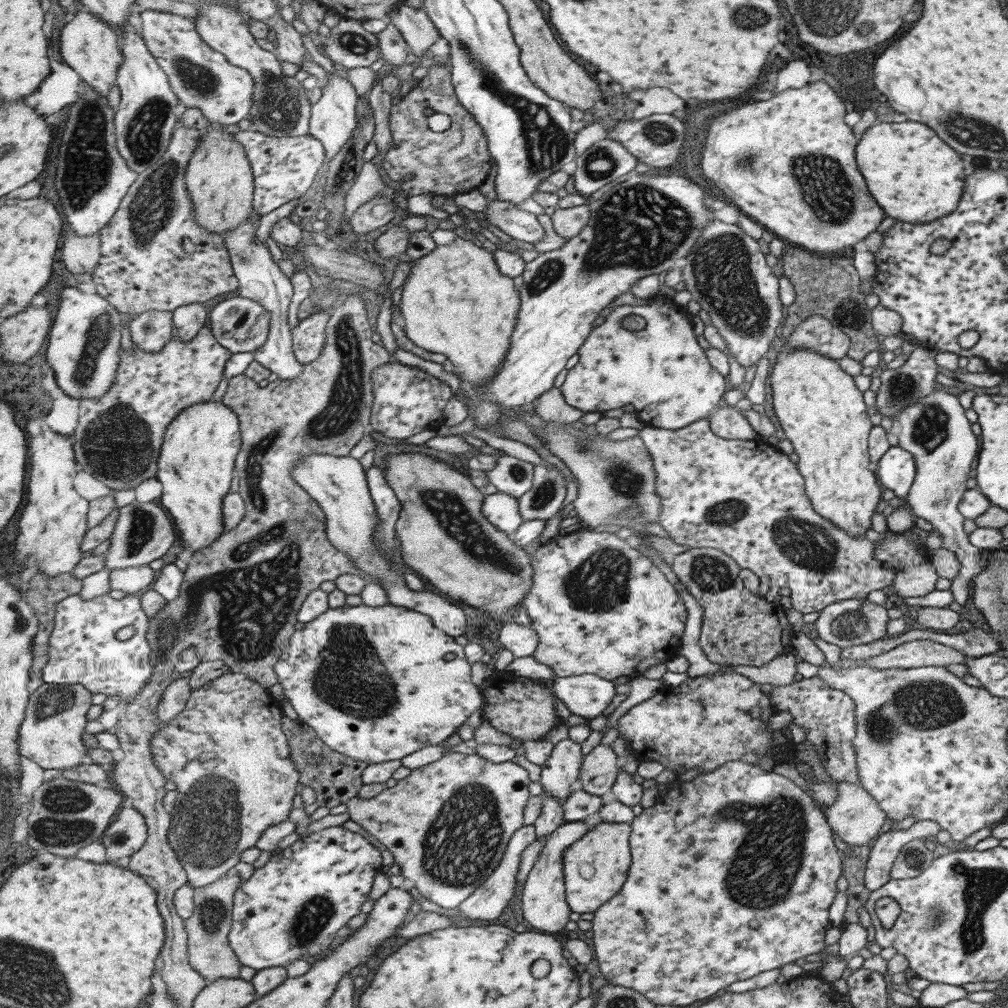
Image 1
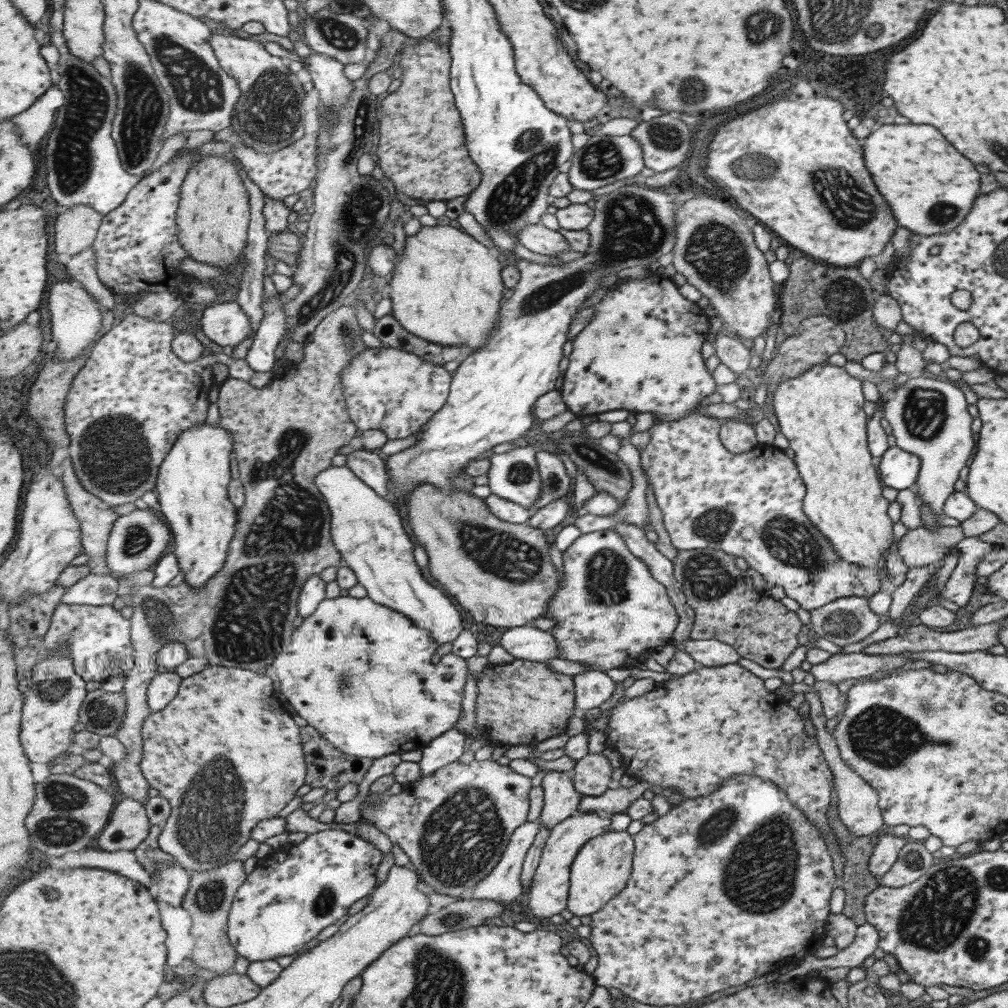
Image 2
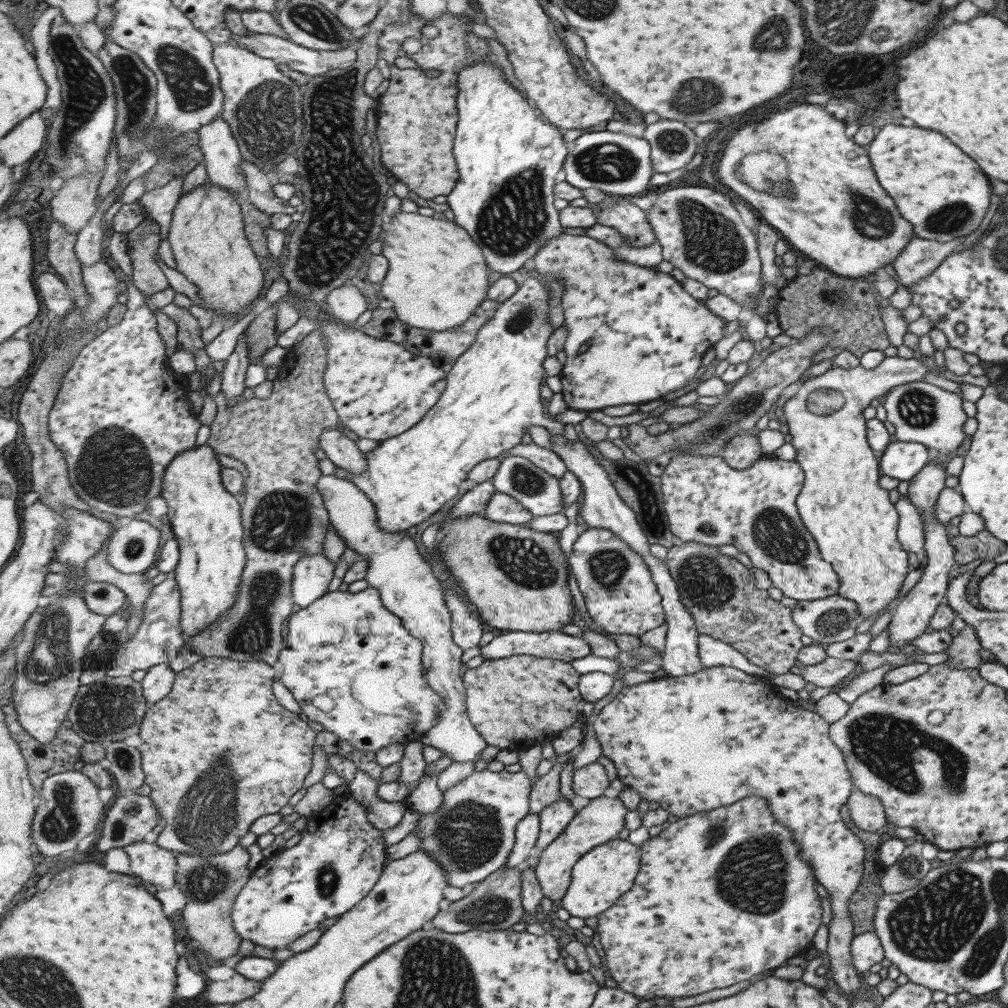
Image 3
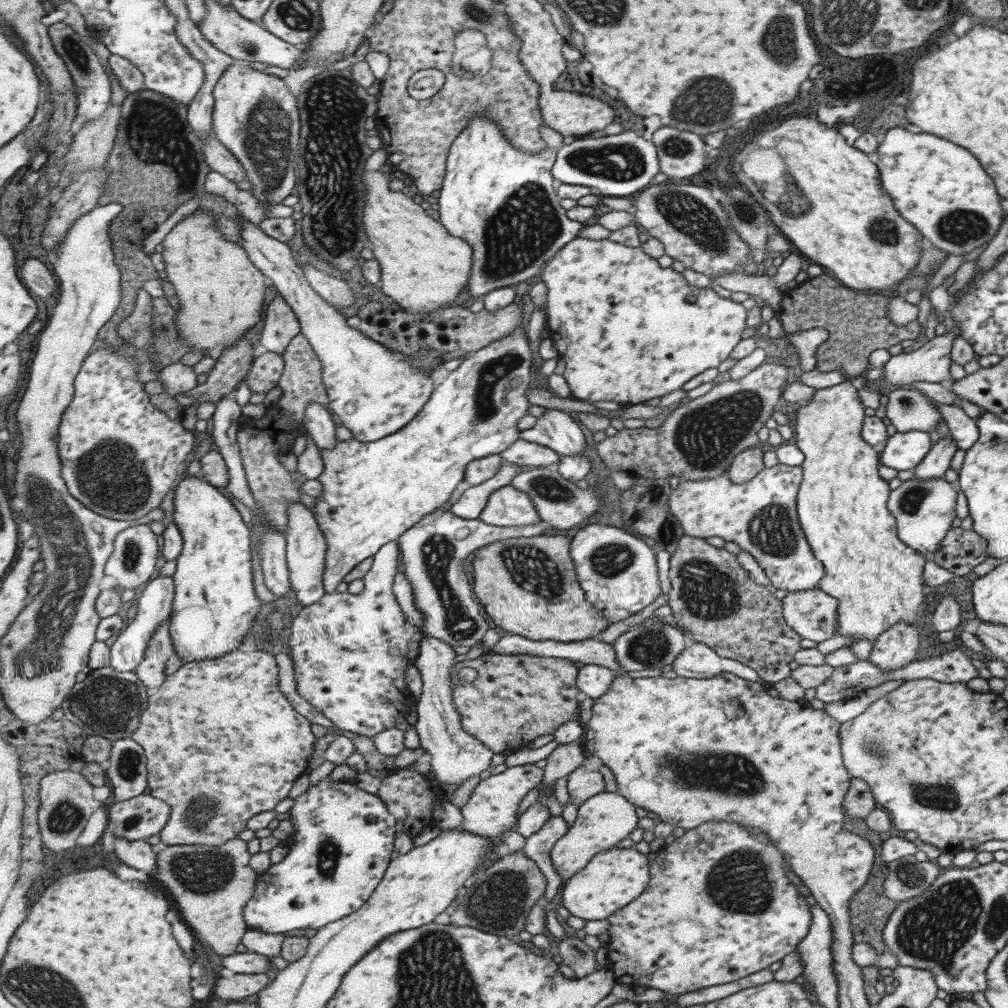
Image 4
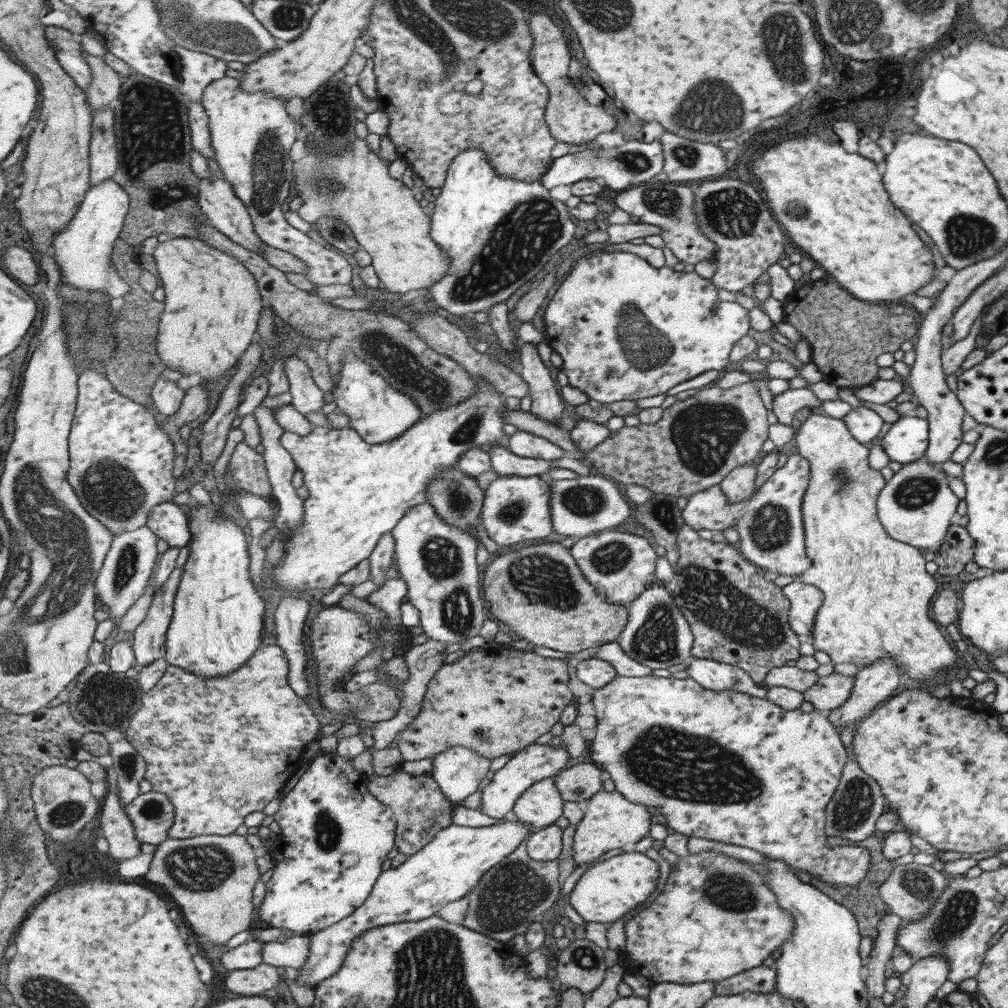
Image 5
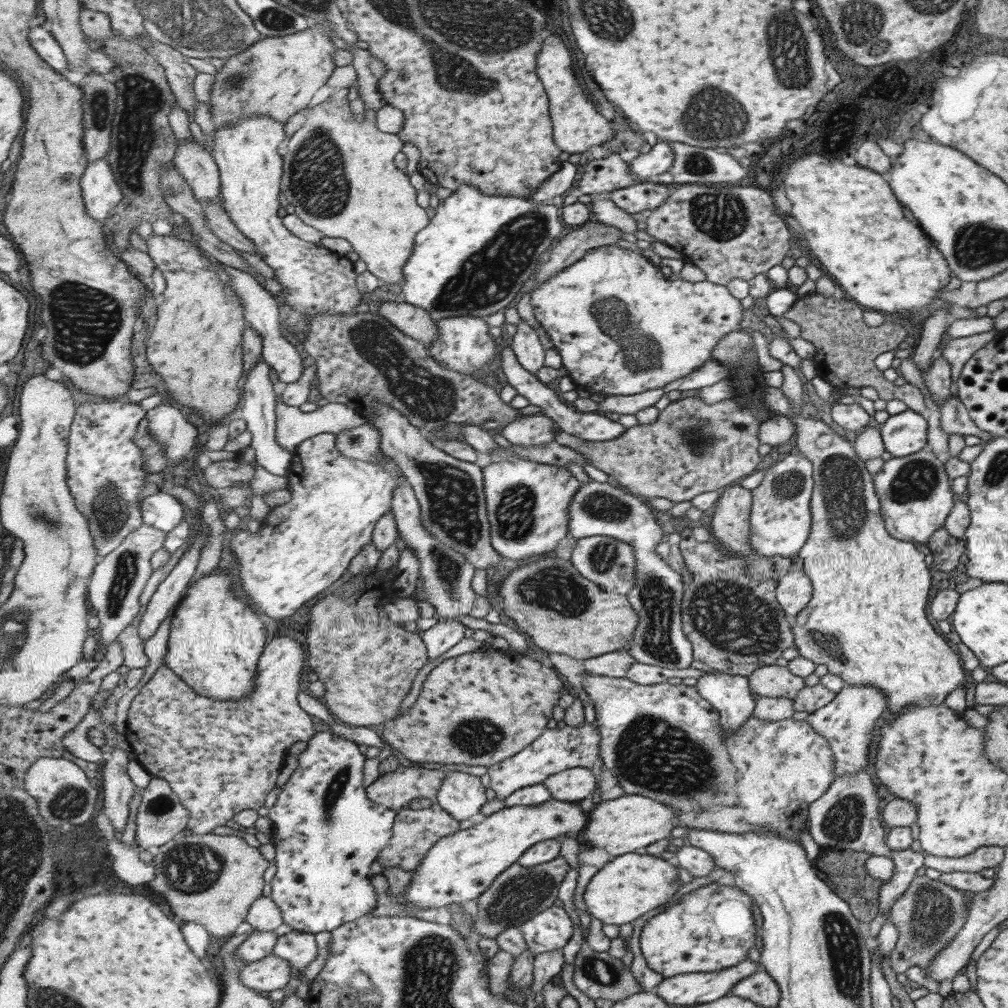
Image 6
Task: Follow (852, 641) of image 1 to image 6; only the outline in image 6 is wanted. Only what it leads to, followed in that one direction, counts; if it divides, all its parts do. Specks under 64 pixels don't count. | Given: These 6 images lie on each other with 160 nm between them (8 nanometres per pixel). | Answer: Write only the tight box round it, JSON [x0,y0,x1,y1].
[777,568,812,621]

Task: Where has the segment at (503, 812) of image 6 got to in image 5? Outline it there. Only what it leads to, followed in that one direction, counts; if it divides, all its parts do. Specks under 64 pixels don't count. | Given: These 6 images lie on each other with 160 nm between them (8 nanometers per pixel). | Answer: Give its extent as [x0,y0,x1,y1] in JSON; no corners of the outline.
[297,815,535,990]

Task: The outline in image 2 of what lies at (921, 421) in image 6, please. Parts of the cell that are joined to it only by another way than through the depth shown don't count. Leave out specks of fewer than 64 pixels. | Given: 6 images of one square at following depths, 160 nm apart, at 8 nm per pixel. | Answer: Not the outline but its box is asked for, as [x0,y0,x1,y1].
[876,446,919,491]

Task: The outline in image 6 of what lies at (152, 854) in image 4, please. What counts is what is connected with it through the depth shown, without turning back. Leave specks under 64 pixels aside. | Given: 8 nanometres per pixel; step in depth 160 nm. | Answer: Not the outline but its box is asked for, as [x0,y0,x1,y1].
[102,748,138,841]

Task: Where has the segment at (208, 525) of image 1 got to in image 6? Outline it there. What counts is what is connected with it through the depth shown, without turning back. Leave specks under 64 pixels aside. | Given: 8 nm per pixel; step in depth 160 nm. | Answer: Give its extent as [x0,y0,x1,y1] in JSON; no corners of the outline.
[165,570,267,700]

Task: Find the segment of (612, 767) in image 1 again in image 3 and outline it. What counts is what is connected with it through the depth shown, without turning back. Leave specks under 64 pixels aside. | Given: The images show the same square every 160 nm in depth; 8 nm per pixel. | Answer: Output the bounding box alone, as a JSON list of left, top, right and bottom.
[573,764,611,799]

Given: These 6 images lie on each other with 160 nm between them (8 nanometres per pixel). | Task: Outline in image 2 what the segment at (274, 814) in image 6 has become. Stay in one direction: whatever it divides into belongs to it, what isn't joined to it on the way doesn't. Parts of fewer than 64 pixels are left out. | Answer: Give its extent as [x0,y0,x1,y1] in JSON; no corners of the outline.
[230,826,387,962]

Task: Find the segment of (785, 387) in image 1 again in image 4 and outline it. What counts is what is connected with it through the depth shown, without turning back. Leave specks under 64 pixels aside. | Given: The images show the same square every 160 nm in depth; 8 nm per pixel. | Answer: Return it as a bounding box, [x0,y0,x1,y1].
[793,325,960,642]

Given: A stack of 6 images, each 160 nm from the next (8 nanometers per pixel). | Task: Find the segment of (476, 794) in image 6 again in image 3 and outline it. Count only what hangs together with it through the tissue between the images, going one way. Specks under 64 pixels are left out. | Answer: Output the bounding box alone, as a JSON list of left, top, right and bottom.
[318,475,488,763]

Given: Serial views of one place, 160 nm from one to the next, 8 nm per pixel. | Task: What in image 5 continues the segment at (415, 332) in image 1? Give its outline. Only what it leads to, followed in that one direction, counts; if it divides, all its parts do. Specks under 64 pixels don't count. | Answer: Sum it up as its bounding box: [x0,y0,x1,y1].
[293,139,450,294]

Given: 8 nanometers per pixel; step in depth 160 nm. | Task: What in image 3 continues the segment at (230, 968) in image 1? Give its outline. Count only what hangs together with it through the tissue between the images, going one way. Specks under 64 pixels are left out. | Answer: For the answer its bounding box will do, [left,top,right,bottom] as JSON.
[176,844,253,963]

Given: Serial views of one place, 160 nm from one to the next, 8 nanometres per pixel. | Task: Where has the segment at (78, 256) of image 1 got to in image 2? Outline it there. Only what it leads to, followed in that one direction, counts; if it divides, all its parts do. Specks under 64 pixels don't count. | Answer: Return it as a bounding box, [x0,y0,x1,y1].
[54,205,104,264]

